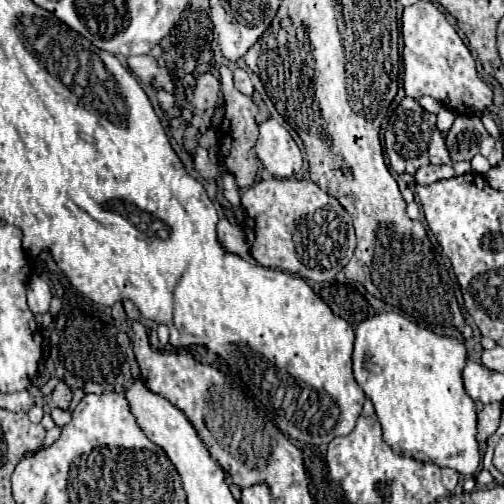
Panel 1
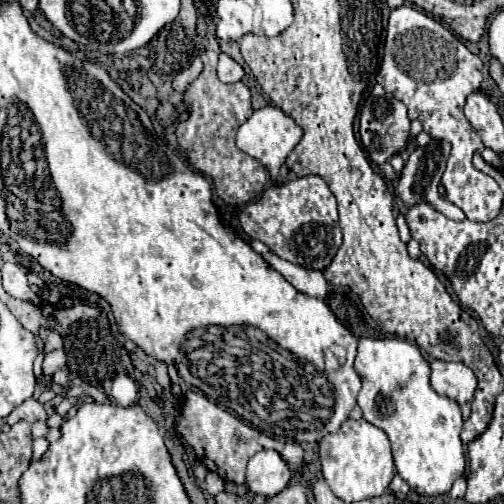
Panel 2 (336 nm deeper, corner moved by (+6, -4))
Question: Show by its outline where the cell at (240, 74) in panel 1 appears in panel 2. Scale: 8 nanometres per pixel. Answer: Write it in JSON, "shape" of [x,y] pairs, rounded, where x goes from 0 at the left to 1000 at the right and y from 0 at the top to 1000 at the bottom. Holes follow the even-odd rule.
{"shape":[[[440,103],[437,123],[433,123],[433,155],[440,163],[472,163],[480,159],[480,151],[484,151],[480,131],[468,119],[460,119],[452,107]]]}

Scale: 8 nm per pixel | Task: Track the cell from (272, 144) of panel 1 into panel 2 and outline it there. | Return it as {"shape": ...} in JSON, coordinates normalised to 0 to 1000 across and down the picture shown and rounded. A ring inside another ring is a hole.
{"shape":[[[524,210],[516,218],[504,218],[504,226],[472,254],[468,286],[476,298],[484,298],[488,306],[496,306],[512,321],[520,321],[536,345],[552,345],[552,337],[563,325],[563,317],[571,313],[571,306],[595,282],[595,270],[599,270],[599,254],[563,218],[556,218],[548,210]]]}

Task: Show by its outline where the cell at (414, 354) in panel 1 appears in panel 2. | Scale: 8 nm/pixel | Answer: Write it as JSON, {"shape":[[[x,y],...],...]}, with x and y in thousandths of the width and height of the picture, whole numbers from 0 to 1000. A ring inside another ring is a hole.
{"shape":[[[714,671],[702,734],[718,754],[710,806],[722,829],[758,849],[778,877],[778,905],[790,940],[810,956],[813,972],[833,984],[881,984],[905,948],[921,940],[925,905],[913,873],[917,821],[909,798],[869,786],[853,766],[853,722],[841,714],[825,683],[794,671]]]}

